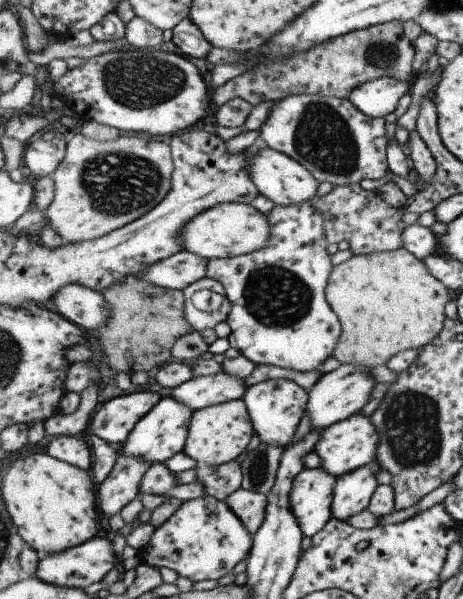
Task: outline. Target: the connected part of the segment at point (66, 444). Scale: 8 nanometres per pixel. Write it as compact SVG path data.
M61 435L53 439L47 446L47 453L80 469L92 469L93 455L87 443L76 436Z

